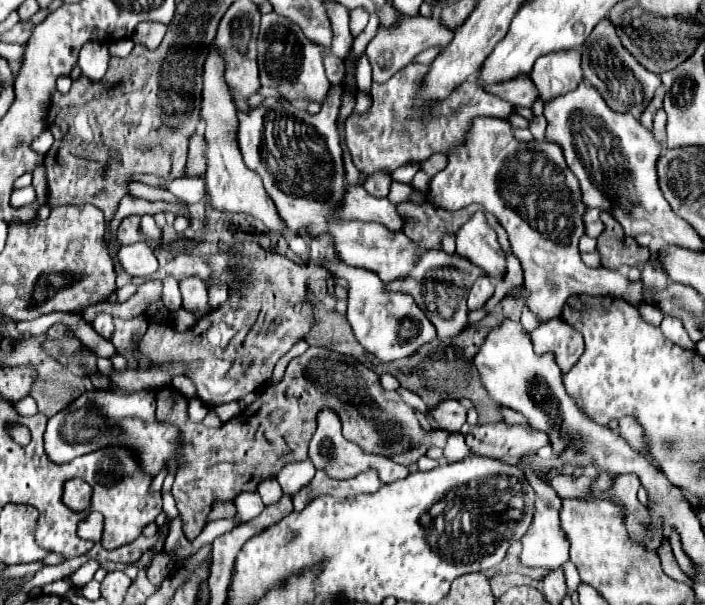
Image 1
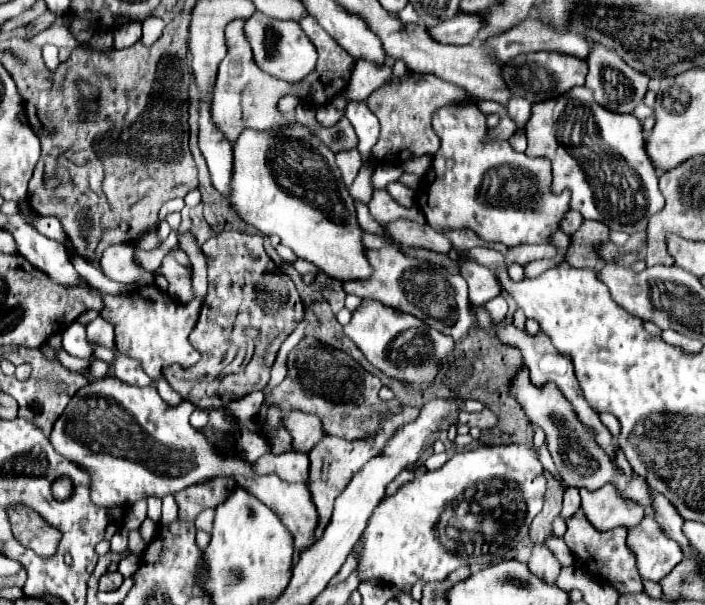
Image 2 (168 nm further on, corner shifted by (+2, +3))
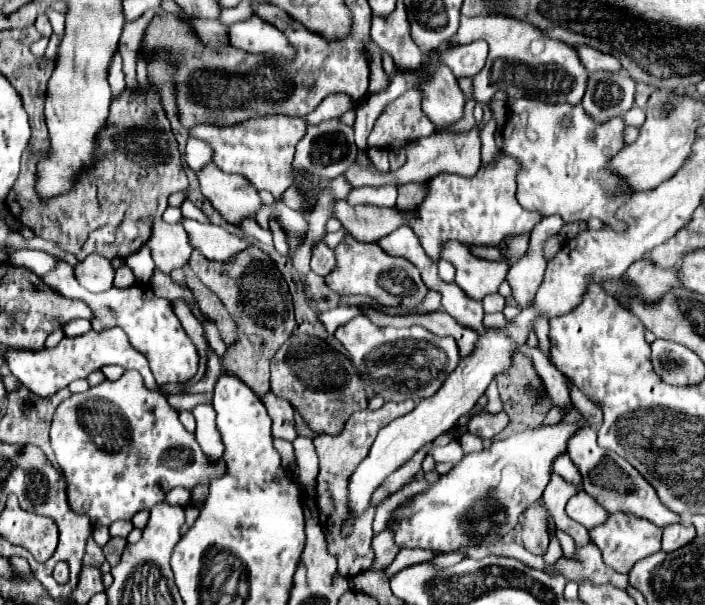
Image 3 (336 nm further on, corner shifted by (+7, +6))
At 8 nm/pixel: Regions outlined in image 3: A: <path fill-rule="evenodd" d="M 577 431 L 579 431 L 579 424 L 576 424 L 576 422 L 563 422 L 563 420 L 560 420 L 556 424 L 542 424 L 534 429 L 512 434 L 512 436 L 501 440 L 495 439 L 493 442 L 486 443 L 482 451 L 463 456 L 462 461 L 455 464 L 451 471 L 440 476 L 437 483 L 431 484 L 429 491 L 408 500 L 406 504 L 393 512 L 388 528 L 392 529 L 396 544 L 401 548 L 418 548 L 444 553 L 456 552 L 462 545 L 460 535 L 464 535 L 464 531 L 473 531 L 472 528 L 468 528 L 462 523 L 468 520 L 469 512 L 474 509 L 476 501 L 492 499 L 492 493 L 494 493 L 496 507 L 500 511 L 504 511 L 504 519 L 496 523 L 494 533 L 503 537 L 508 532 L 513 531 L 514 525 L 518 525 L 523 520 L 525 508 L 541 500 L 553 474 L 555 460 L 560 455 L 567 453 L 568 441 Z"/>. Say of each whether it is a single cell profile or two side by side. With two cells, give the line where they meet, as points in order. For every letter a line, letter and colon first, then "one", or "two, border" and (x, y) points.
A: one

